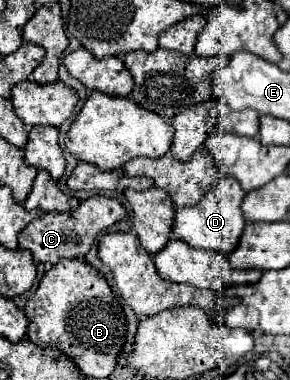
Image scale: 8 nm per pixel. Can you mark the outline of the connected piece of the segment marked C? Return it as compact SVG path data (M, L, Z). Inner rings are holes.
M91 196L83 200L73 212L41 214L37 220L27 224L19 234L19 248L29 250L35 262L57 264L63 258L83 258L97 236L123 218L127 218L127 210L117 200L107 196Z

